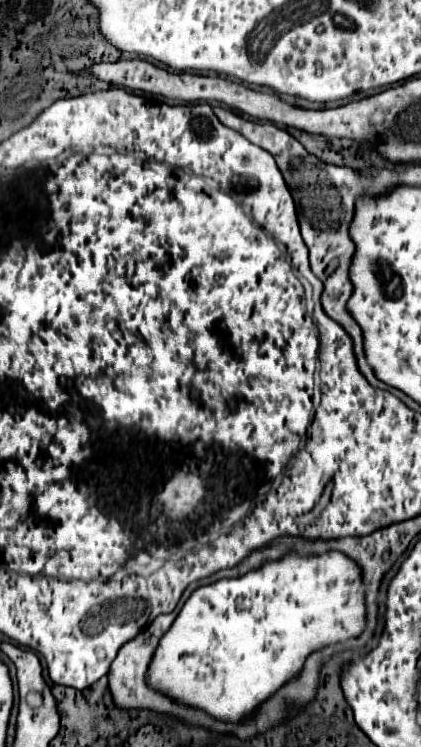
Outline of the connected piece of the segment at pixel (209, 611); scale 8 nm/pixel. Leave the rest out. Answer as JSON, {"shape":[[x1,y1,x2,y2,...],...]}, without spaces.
{"shape":[[326,552,312,558,288,554,240,578,218,580,194,590,174,624,160,638,148,668,148,680,178,702,204,708,220,720,240,722,288,678,296,676,312,650,358,636,362,630,364,588,360,582,360,568,340,552]]}

